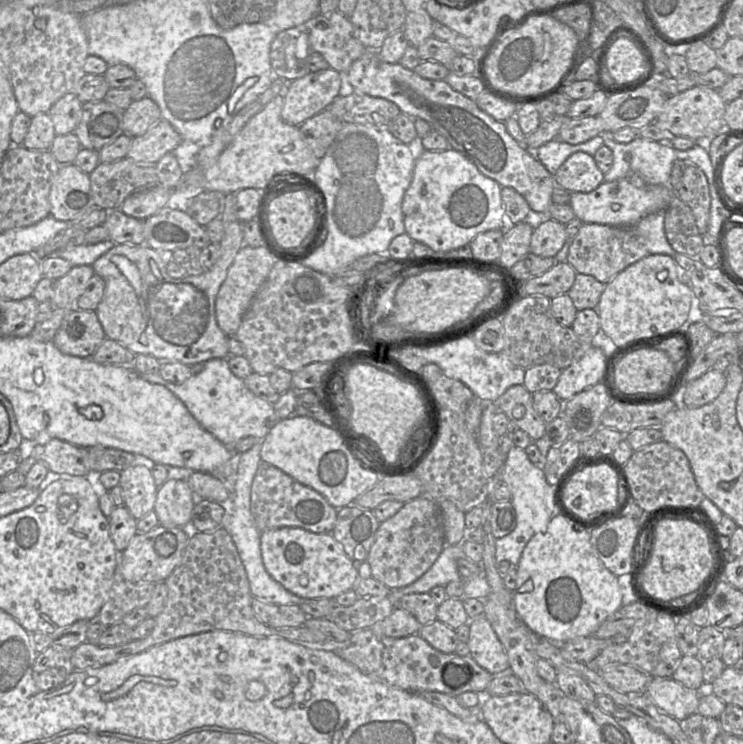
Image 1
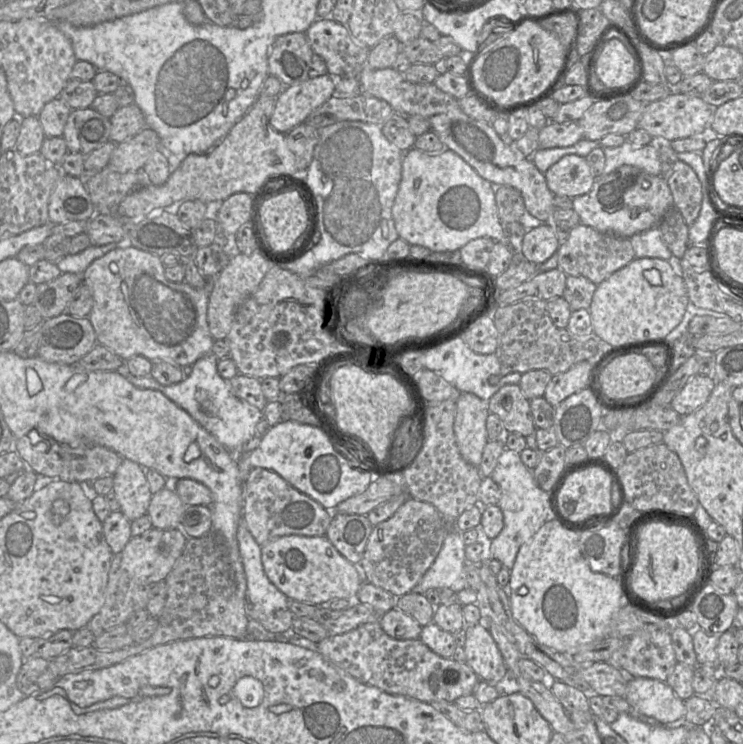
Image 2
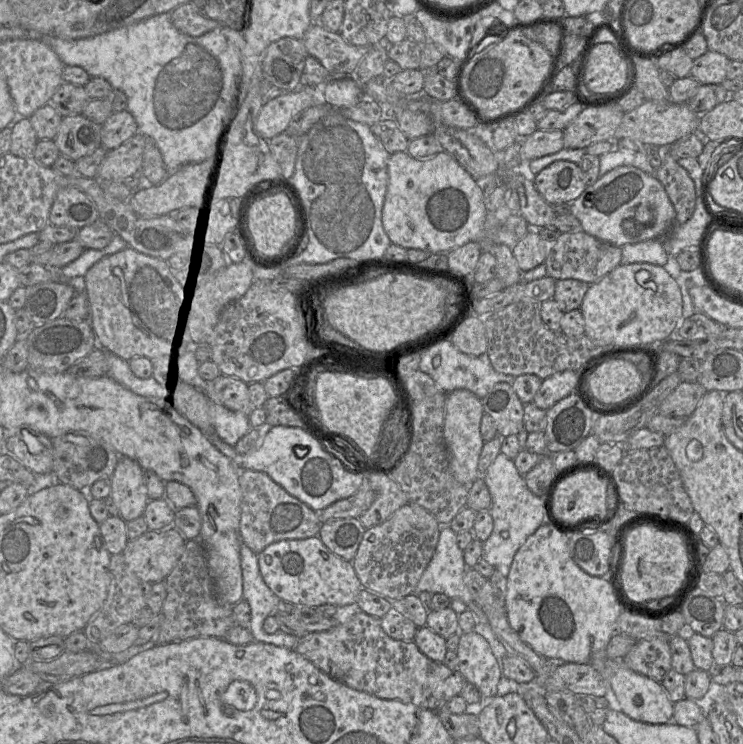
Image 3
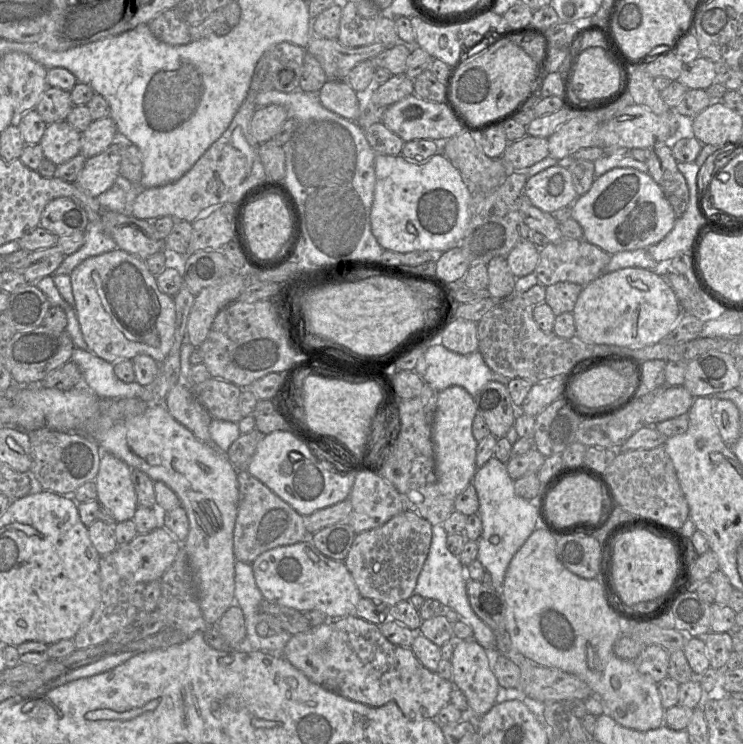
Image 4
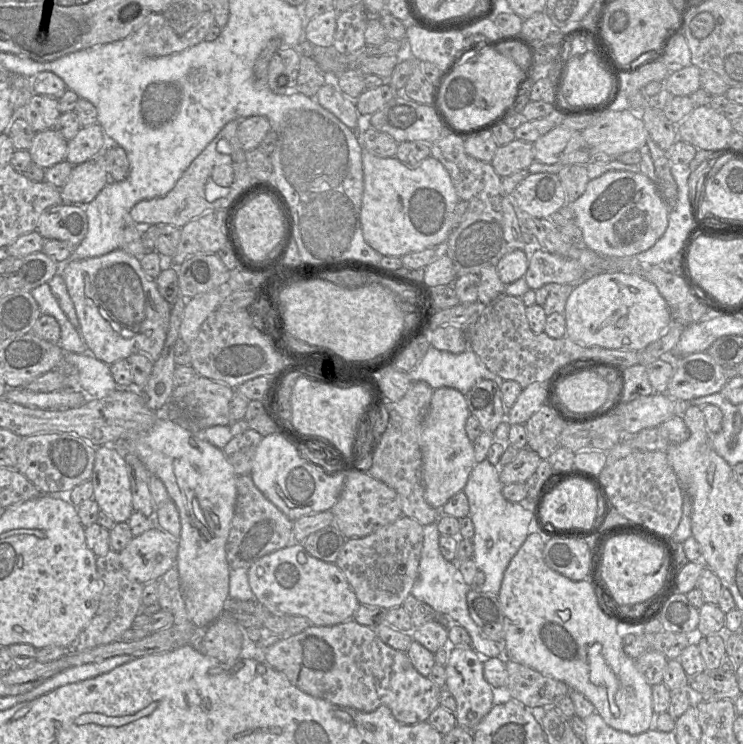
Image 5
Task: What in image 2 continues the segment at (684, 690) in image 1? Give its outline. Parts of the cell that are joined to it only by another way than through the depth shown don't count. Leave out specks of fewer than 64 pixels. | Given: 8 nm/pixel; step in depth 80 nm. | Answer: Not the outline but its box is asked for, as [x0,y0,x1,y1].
[624,677,685,724]

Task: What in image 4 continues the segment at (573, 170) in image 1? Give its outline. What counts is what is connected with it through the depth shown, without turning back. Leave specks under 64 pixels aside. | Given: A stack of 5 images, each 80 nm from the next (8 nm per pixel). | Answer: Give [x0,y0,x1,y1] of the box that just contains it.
[523,165,578,213]

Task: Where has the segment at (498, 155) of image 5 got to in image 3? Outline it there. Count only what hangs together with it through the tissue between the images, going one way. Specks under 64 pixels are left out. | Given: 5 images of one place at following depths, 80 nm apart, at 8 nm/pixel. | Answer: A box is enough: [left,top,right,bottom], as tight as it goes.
[521,130,564,161]

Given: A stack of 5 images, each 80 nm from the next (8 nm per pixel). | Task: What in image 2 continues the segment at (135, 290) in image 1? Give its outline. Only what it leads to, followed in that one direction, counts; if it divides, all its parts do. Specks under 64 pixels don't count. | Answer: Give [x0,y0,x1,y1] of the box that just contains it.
[83,243,215,369]

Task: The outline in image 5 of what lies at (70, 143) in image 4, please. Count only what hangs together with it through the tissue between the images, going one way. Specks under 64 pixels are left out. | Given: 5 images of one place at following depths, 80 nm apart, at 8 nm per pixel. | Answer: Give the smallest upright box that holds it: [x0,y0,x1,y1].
[28,128,68,168]

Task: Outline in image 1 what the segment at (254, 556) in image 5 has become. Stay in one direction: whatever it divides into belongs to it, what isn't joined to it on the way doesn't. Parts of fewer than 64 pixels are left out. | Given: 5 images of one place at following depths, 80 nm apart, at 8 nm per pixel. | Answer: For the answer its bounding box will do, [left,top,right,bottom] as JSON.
[250,463,339,533]

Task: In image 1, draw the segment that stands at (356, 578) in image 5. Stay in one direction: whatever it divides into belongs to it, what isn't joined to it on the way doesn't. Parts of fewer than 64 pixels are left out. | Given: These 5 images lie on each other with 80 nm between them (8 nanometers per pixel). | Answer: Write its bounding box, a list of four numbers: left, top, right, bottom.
[366,497,445,588]

